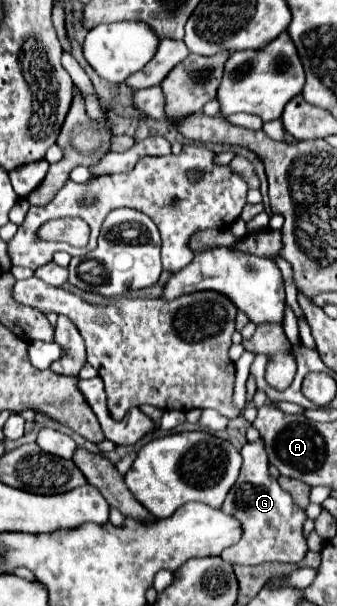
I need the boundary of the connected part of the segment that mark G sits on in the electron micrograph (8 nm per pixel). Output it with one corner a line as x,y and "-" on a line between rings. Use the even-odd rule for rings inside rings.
262,439
246,443
242,449
242,469
240,477
230,489
222,511
236,517
242,523
244,535
242,539
228,547
220,557
228,563
238,565
260,565
268,561
276,563
300,563
308,553
308,545
304,539
304,521
306,511
298,507
288,491
280,487
280,483
268,473
268,455
262,445

